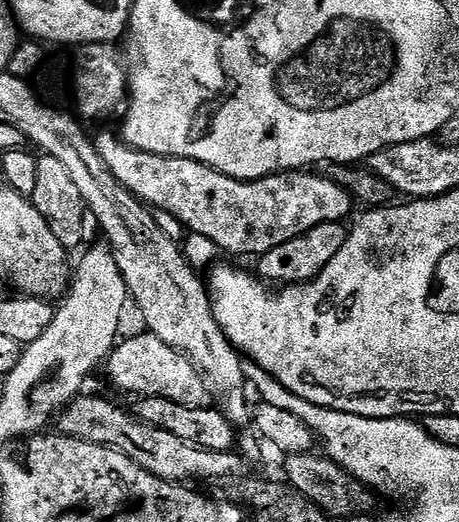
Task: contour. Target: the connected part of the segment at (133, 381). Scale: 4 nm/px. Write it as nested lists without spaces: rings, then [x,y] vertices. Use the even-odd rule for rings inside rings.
[[[148,332],[125,338],[116,345],[105,362],[105,370],[107,366],[107,374],[117,389],[134,396],[164,398],[186,406],[208,405],[207,383],[185,355]]]

